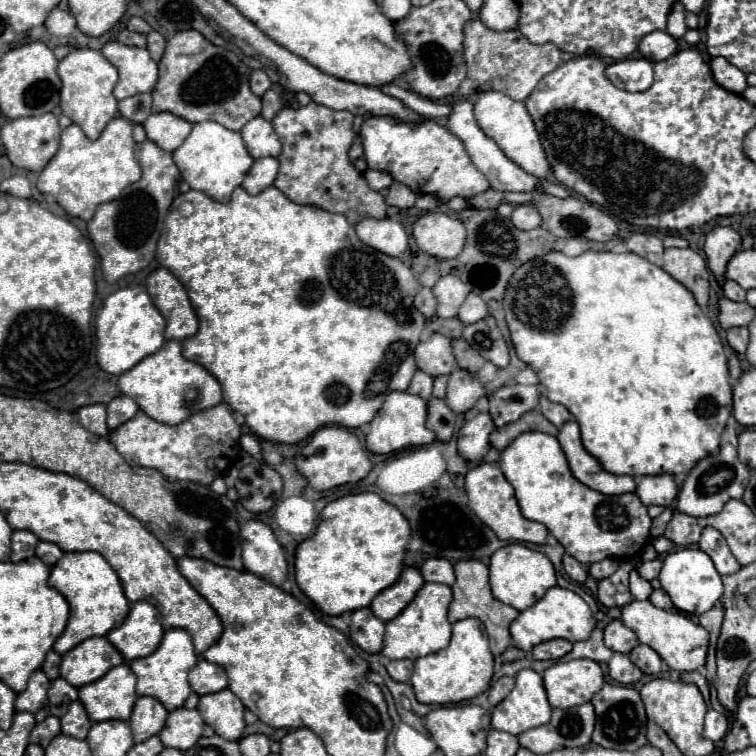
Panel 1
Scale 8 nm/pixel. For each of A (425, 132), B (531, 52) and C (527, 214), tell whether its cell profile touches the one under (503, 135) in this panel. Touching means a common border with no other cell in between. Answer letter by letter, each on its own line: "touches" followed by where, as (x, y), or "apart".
A: apart
B: touches (502, 92)
C: apart

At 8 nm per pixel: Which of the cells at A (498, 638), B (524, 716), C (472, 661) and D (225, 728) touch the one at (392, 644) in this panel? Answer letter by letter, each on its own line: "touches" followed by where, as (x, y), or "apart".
A: touches (449, 605)
B: apart
C: touches (438, 649)
D: apart

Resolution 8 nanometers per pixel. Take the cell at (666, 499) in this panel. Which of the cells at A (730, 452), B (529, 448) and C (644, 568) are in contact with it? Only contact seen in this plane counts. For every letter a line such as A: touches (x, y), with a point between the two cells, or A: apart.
A: touches (676, 495)
B: touches (640, 499)
C: apart

